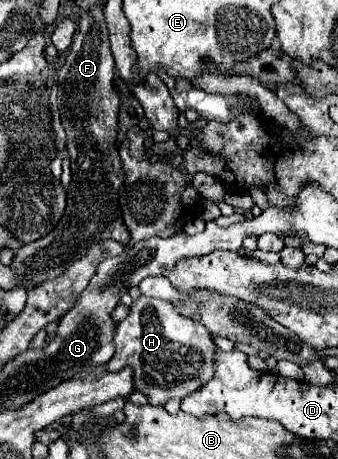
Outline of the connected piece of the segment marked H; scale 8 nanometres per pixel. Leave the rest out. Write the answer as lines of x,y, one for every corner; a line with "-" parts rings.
140,295
130,313
116,327
114,335
116,353
106,365
108,371
120,371
126,365
134,369
136,391
148,395
150,405
164,405
168,399
186,395
200,389
214,375
216,345
208,329
188,317
182,317
172,303

